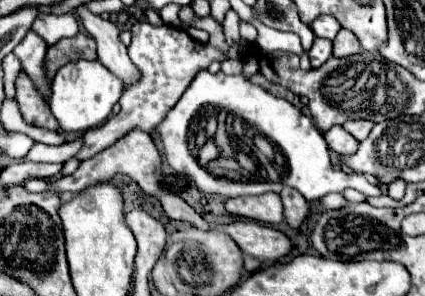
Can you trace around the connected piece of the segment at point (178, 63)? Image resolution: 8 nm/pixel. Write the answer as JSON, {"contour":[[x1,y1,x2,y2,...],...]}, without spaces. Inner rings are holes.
{"contour":[[137,21,137,25,131,27,131,35,133,35,133,39,131,39,131,45,129,45,129,57,131,57,133,65,139,69,141,77,139,77,139,81,131,83,123,91,123,95,119,99,121,111,115,117,111,117,103,125,83,133,83,147,75,155,75,159,79,159,79,161,85,161,85,159,93,157,95,153,103,151,105,147,113,145,117,139,121,139,133,127,139,127,147,133,153,131,157,127,157,123,163,121,165,113,181,99,181,95,185,93,185,89,189,87,189,83,193,81,193,77,199,71,207,69,213,61,241,59,251,47,251,43,239,41,227,53,223,53,221,49,215,49,209,43,195,41,193,37,189,37,179,27,151,25,149,21,141,21,141,23]]}

